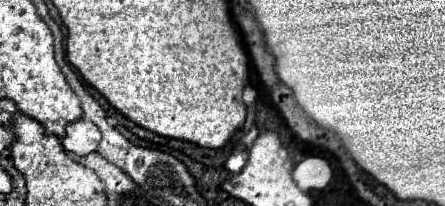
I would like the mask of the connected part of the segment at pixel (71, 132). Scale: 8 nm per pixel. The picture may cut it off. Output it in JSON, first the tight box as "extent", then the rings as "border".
{"extent":[62,120,100,156],"border":[[[76,120],[66,128],[66,136],[62,138],[62,146],[76,156],[88,156],[98,150],[100,130],[88,120]]]}

